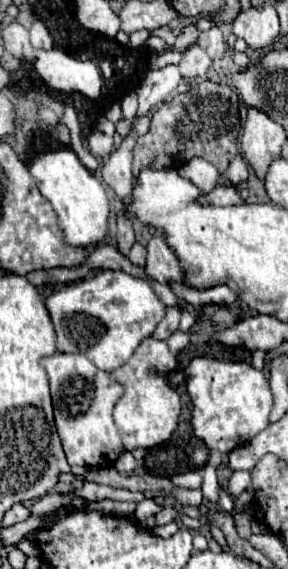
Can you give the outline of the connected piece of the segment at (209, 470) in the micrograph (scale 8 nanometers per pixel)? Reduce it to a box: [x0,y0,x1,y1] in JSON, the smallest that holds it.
[201,463,219,503]

